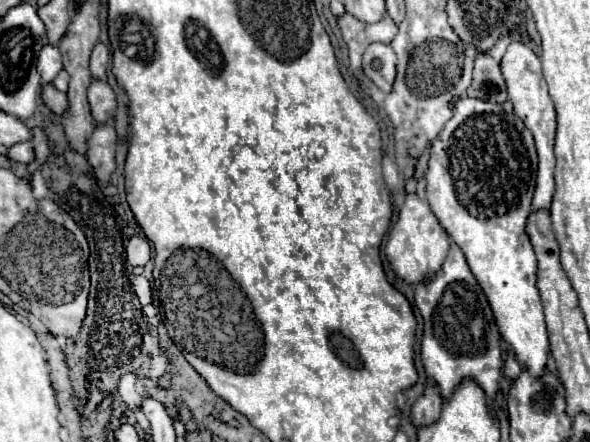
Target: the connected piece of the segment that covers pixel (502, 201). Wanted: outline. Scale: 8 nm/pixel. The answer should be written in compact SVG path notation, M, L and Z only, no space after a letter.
M462 96L454 100L452 110L454 116L432 142L426 168L426 198L446 234L462 248L472 274L490 302L502 338L514 350L518 362L528 368L532 376L540 376L548 362L548 334L542 300L536 286L538 262L530 236L526 234L526 220L530 216L530 200L538 170L534 138L522 120L518 120L514 114L510 118L500 104L490 104L474 96Z

